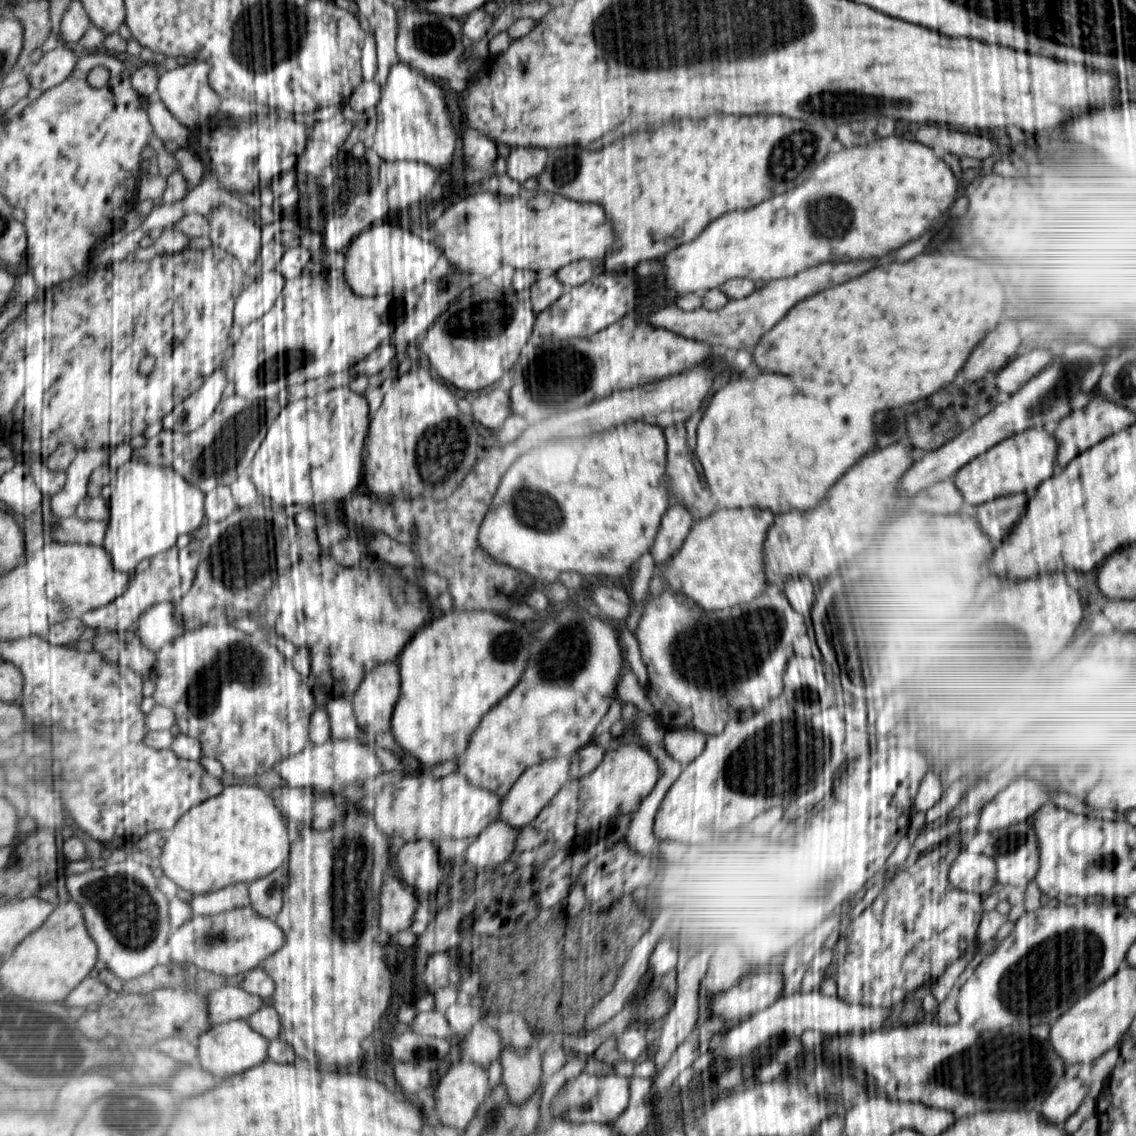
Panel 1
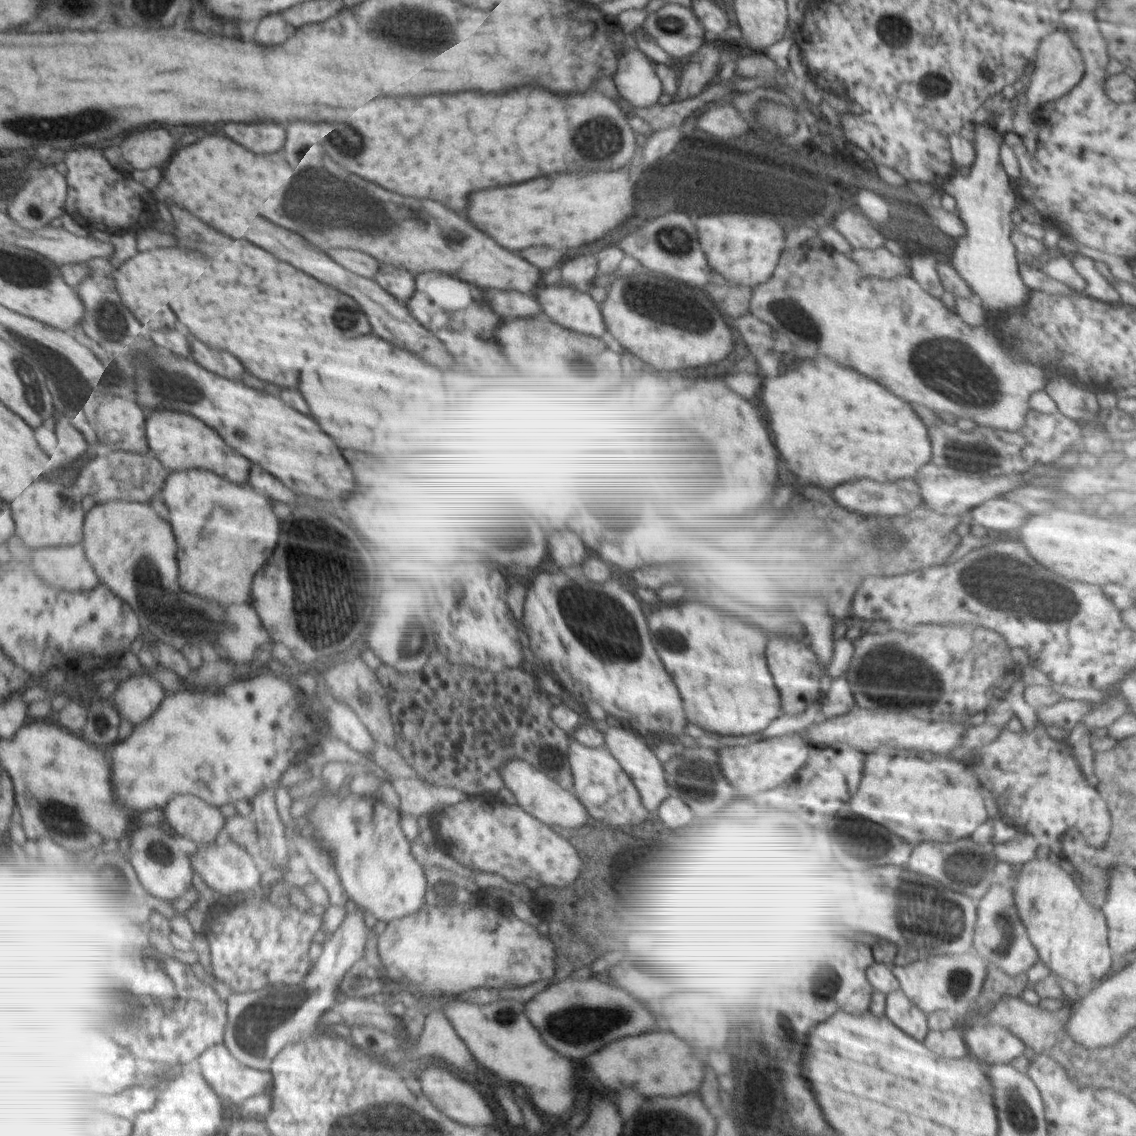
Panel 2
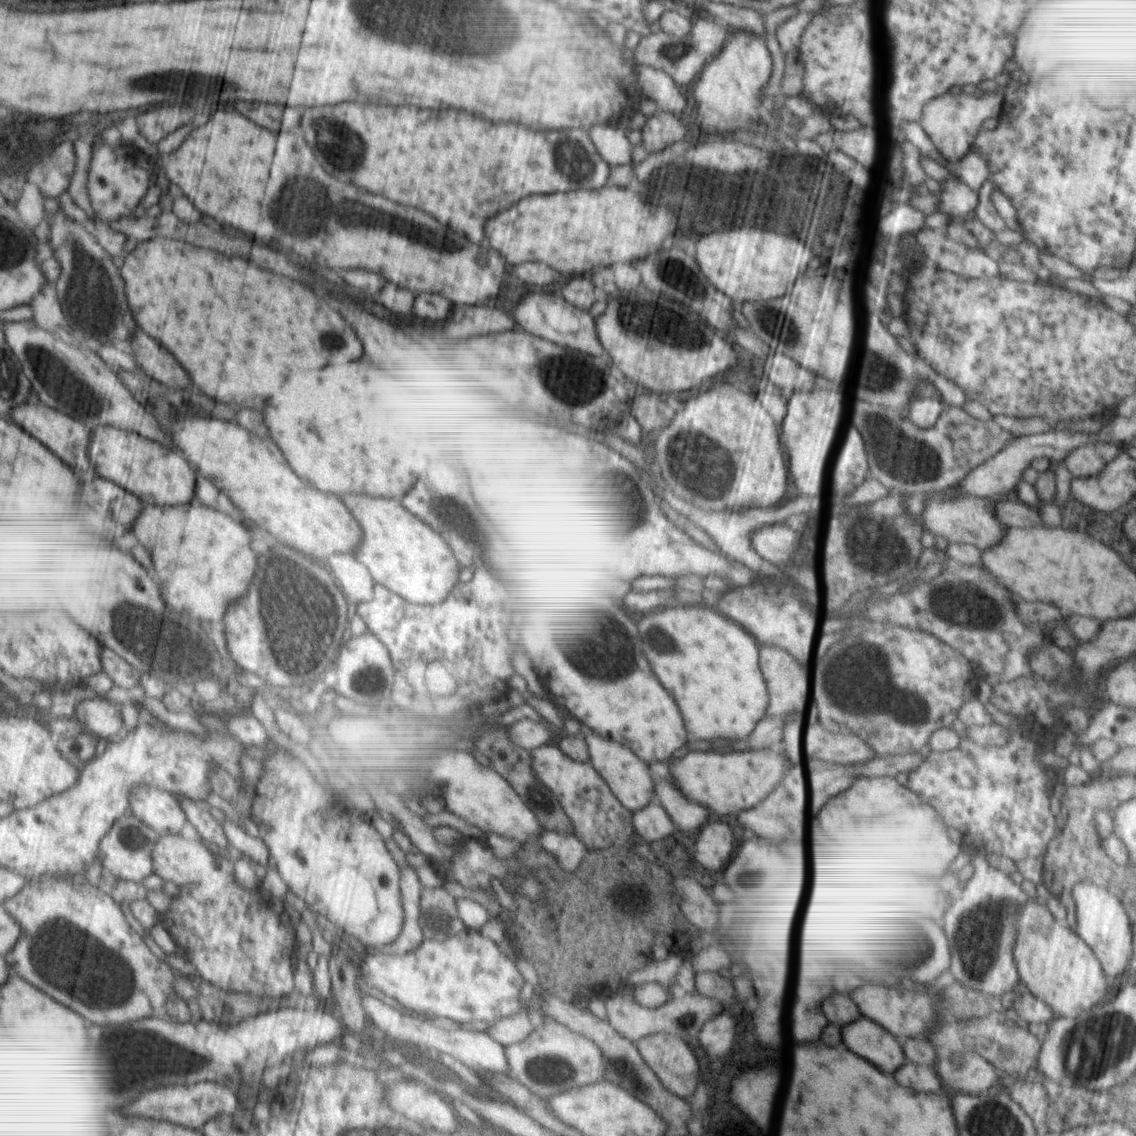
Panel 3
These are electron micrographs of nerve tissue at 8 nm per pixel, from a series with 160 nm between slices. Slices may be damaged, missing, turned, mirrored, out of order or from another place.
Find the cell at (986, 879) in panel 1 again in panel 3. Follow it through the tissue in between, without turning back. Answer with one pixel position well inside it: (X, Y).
(177, 860)

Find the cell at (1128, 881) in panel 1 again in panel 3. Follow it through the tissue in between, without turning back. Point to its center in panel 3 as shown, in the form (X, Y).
(61, 836)

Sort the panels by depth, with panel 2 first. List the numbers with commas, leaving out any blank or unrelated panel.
2, 3, 1

